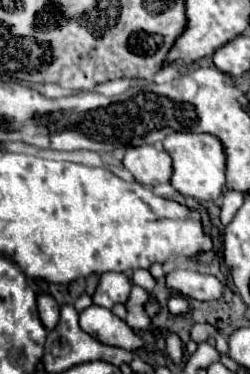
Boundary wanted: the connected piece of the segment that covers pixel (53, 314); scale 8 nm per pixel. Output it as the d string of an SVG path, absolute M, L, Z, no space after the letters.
M39 295L37 297L37 309L39 309L39 319L43 321L45 329L55 329L55 325L59 323L59 305L51 295Z

